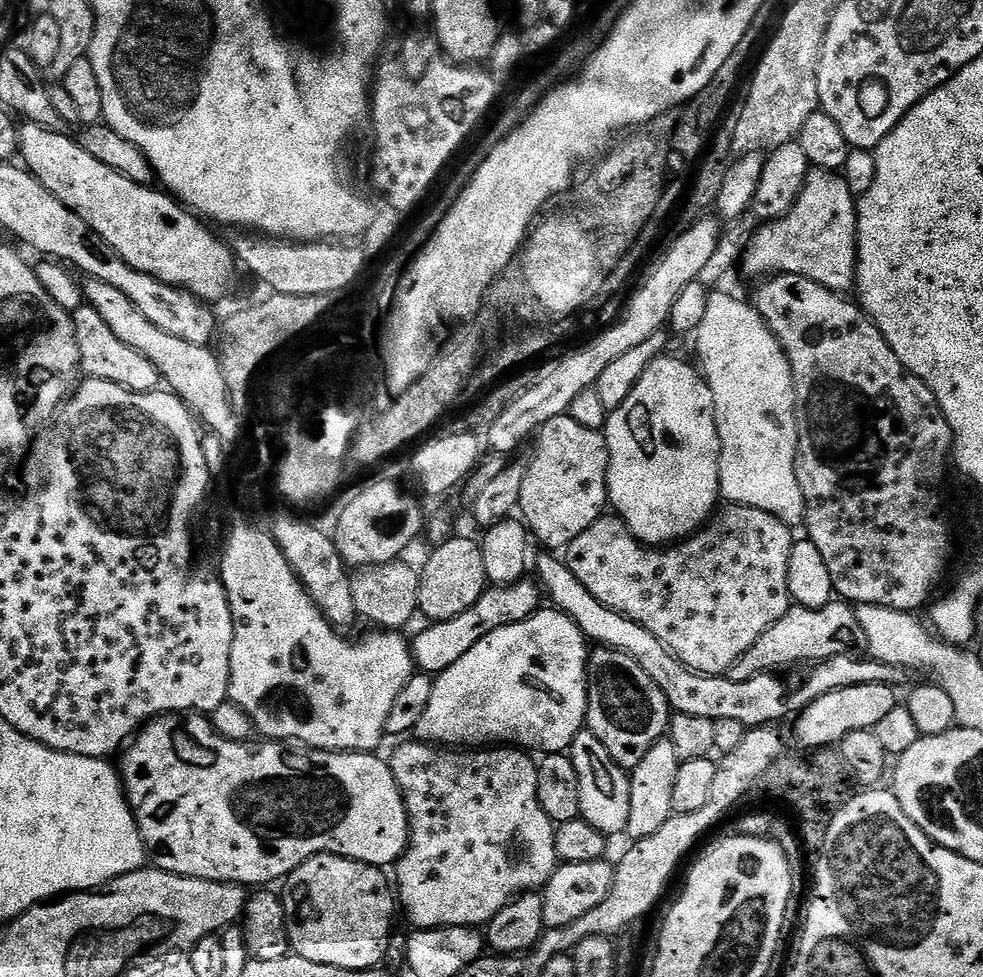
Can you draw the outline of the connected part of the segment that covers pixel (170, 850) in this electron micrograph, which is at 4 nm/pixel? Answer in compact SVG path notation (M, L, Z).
M170 712L166 716L157 716L154 720L149 720L135 736L132 737L130 743L123 749L122 755L119 757L118 771L120 779L123 783L125 793L128 797L128 804L132 807L132 813L136 815L136 825L140 828L140 837L144 840L144 851L147 859L151 861L157 868L161 868L163 872L173 872L179 876L189 876L190 878L198 878L199 880L213 880L214 882L222 882L223 884L243 884L245 886L268 886L271 880L277 882L283 881L298 866L302 866L304 860L310 859L311 856L321 856L324 852L329 852L331 856L341 856L342 858L350 858L357 860L363 864L373 864L375 868L381 870L395 865L396 861L403 856L408 848L408 811L404 805L402 794L398 790L398 782L394 782L394 774L392 773L392 765L387 759L379 760L379 755L370 752L327 752L321 748L306 748L303 746L293 746L288 742L279 740L265 740L263 738L249 738L247 740L231 740L226 738L223 732L216 730L215 724L207 715L199 712Z

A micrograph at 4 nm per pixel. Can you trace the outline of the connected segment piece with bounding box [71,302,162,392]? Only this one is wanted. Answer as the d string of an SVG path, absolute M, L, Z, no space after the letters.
M83 303L72 311L74 322L74 335L78 337L78 350L80 351L80 370L85 377L93 380L114 382L126 390L135 392L154 392L161 387L160 371L150 358L138 354L134 346L126 346L126 342L119 340L110 330L110 325L98 314L98 310Z

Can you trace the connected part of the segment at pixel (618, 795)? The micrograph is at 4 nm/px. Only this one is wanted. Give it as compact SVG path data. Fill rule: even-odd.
M582 730L574 738L570 755L574 770L578 770L578 790L580 791L580 814L594 830L609 838L627 833L630 822L630 776L625 769L610 758L610 750L598 742L592 732Z

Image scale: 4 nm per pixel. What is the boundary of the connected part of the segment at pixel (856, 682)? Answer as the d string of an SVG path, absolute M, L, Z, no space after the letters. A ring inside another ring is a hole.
M544 555L548 556L540 556L537 560L535 557L534 576L543 595L552 599L551 607L569 616L576 623L576 628L582 630L584 637L593 645L613 648L634 658L634 662L638 662L638 666L642 666L642 670L654 678L654 686L666 694L668 707L673 713L694 714L697 718L715 721L730 718L733 722L742 722L745 729L763 728L779 725L779 720L805 712L814 701L822 698L822 694L834 694L834 690L846 690L850 686L899 686L910 679L907 668L890 666L886 662L850 652L838 654L838 658L815 661L801 671L805 671L801 676L788 674L785 680L780 677L783 675L771 672L760 672L746 682L730 682L727 675L704 676L700 672L691 672L678 657L672 655L665 644L658 642L658 638L646 630L646 626L638 626L638 622L602 606L602 602L598 602L598 598L594 598L594 594L590 594L590 590L586 590L586 586L582 586L574 574L570 574L567 564L559 555Z

